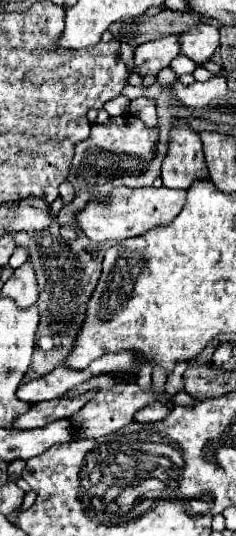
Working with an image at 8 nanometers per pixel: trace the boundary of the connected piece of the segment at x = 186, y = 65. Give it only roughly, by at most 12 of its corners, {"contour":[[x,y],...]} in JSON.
{"contour":[[177,56],[171,68],[181,74],[193,74],[197,64],[187,56]]}

